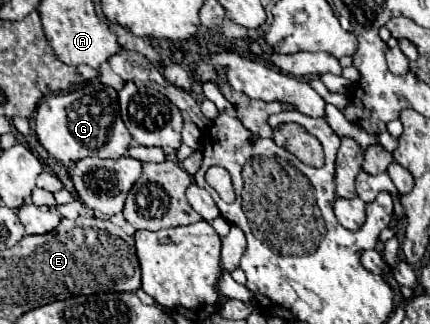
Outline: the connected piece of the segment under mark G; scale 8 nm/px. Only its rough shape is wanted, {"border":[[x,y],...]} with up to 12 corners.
{"border":[[106,85],[52,95],[36,135],[64,165],[126,157],[132,135]]}

